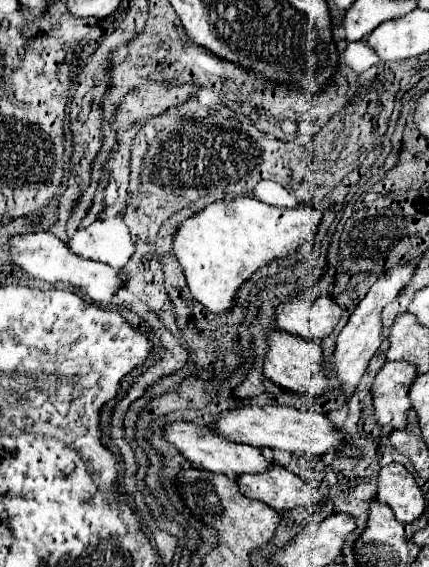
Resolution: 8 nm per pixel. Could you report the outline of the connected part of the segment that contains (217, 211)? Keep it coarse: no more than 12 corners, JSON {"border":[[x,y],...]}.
{"border":[[254,197],[182,221],[194,299],[226,315],[242,283],[314,243],[322,211]]}

